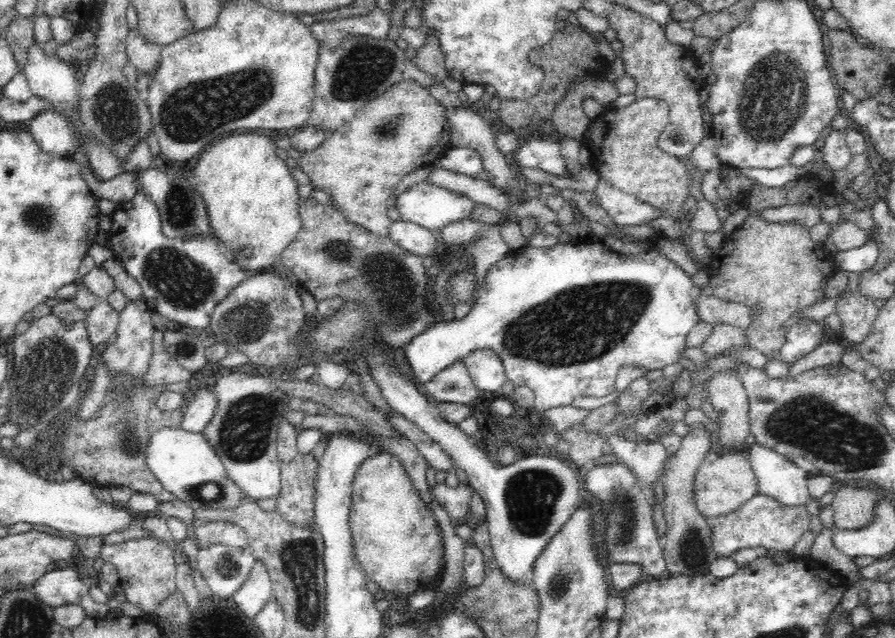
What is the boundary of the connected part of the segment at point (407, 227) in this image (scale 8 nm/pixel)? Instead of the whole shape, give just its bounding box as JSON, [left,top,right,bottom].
[390,219,436,258]

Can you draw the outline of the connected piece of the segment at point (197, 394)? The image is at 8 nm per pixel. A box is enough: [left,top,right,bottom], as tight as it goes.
[179,389,218,433]

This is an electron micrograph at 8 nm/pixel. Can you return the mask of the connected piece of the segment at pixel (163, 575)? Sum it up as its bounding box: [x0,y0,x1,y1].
[101,538,176,617]

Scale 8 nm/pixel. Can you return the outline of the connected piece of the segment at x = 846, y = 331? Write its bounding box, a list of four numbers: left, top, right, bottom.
[835,294,879,344]

